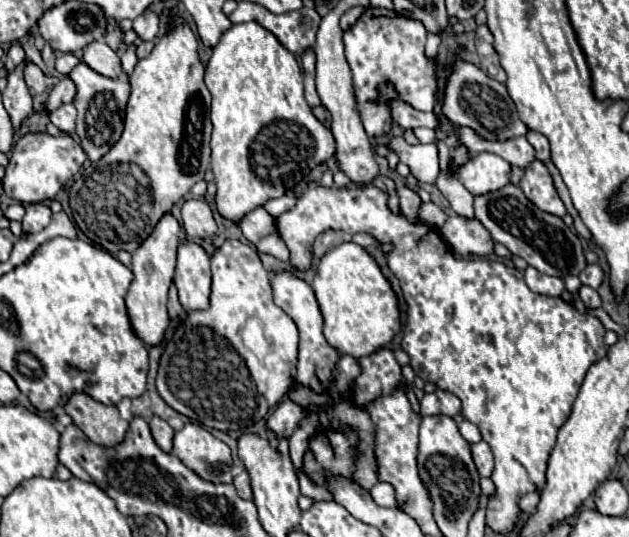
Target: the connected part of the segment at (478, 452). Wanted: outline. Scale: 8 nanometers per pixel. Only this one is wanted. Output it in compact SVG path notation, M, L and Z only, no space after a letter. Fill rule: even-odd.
M482 440L482 442L472 444L470 448L472 448L472 458L474 458L474 464L476 464L480 476L490 476L490 472L494 468L494 458L492 458L490 446Z

